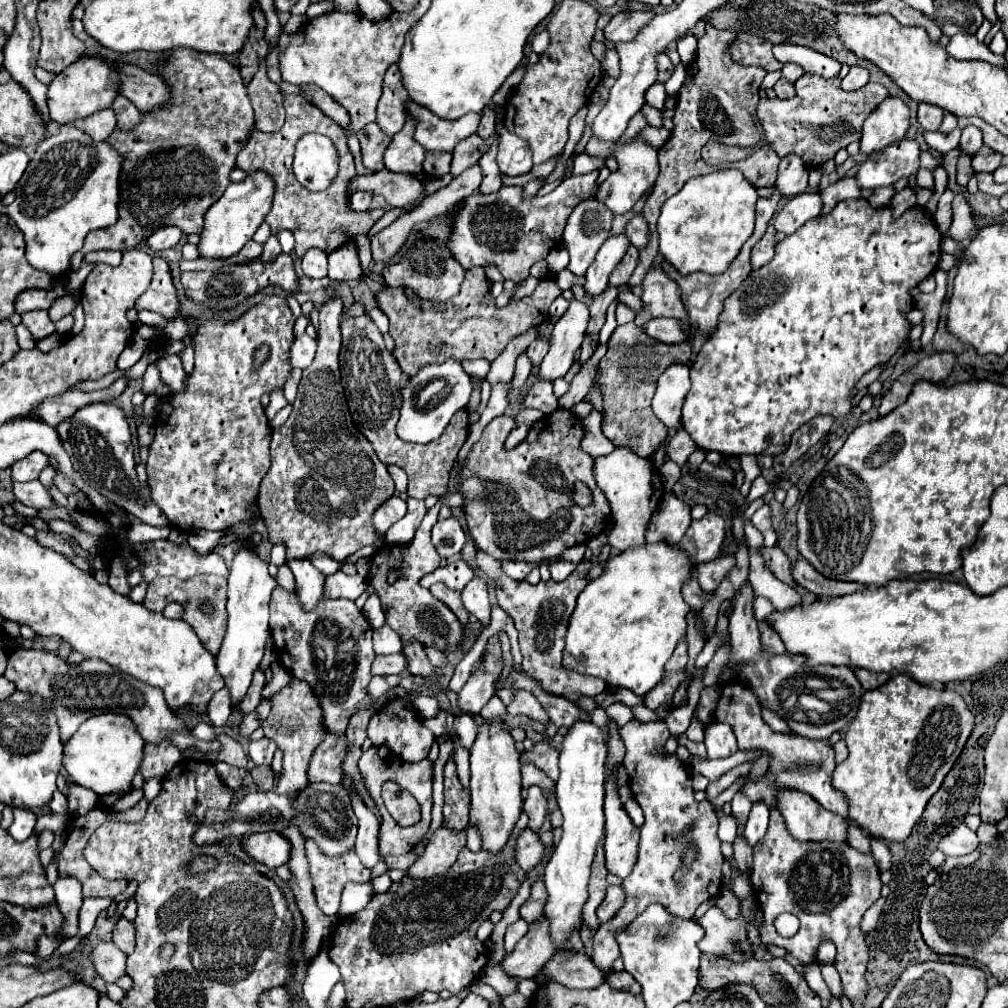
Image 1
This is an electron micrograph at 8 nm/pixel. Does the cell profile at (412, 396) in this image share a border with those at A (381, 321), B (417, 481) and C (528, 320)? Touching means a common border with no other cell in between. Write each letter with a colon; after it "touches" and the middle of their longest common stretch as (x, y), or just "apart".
A: apart
B: touches (399, 416)
C: touches (437, 362)

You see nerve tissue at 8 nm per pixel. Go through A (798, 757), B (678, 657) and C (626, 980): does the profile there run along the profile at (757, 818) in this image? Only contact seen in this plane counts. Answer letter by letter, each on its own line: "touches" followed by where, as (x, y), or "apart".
A: touches (762, 802)
B: apart
C: apart

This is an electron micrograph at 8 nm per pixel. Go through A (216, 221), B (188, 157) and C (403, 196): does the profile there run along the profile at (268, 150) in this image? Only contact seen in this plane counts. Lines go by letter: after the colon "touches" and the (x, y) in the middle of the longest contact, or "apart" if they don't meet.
A: touches (273, 188)
B: touches (243, 146)
C: touches (349, 184)

